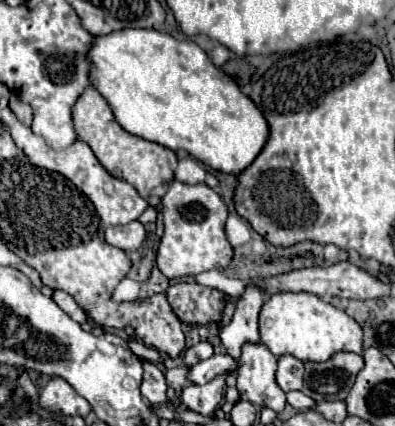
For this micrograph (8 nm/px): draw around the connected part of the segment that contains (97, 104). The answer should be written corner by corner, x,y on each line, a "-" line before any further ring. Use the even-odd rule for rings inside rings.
89,85
83,91
83,95
75,101
75,105
71,109
71,117
73,117
73,127
75,127
77,137
91,147
91,151
95,153
99,163
113,177
123,179
129,185
133,185
143,199
147,199
149,193
157,185
169,183
173,179
173,171
177,167
177,155
163,145
157,145
157,143
151,143
151,141
145,141
141,137
127,133
115,121
111,107
107,105
107,101
101,97
101,93
95,87

